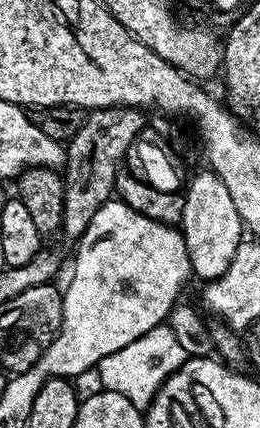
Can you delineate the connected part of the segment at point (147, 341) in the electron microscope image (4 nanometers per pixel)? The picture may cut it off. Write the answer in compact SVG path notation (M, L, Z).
M160 325L149 329L137 341L125 345L125 349L117 349L117 353L109 353L99 363L97 374L101 382L102 390L116 391L121 393L133 405L140 409L145 409L151 403L151 396L156 395L160 385L166 381L181 364L187 362L188 355L185 349L181 349L177 337L173 337L171 328L166 325Z

